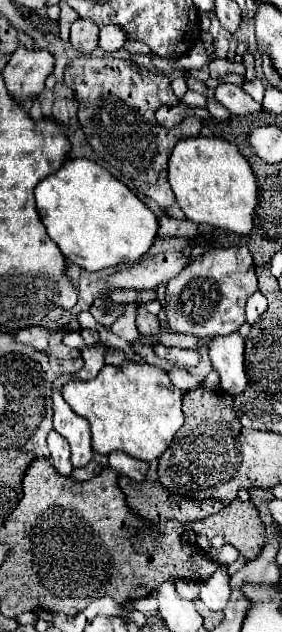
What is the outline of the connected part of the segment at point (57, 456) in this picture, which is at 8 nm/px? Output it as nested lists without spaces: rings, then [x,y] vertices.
[[[51,431],[47,435],[47,445],[51,451],[51,465],[65,477],[71,475],[73,465],[69,461],[69,443],[65,443],[65,439],[61,435],[57,435],[55,431]]]

